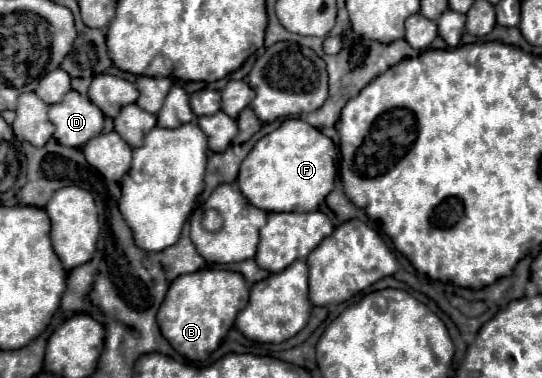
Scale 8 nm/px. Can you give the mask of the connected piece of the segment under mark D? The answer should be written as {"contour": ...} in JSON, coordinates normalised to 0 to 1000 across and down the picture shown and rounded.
{"contour":[[[138,238],[90,280],[90,317],[101,328],[98,365],[127,392],[153,392],[172,360],[183,360],[190,312],[190,296]]]}

